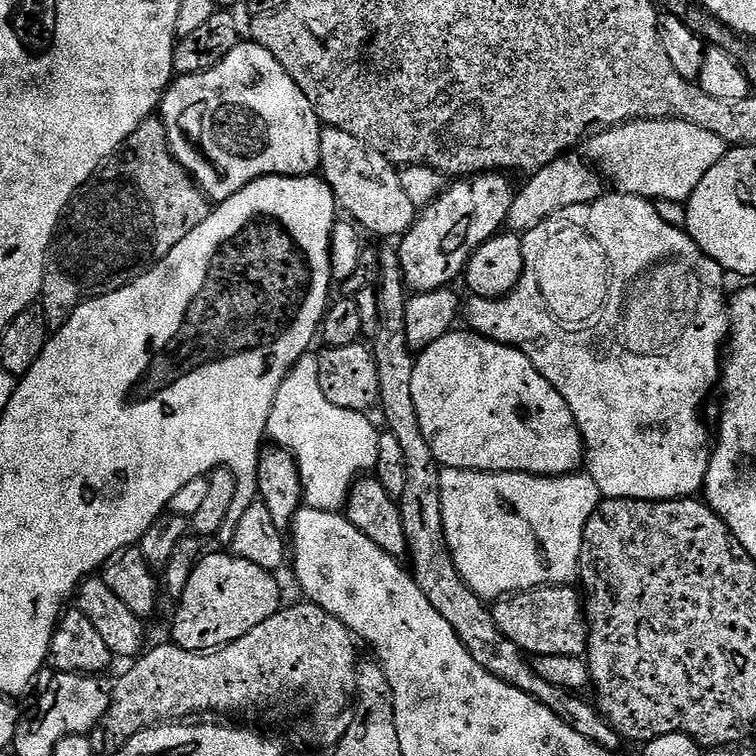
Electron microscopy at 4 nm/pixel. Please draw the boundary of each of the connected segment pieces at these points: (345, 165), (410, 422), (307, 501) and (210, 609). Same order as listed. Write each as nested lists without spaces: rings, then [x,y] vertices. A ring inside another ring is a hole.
[[[330,127],[321,131],[319,171],[324,172],[323,183],[330,186],[335,203],[339,207],[341,204],[365,233],[399,238],[412,229],[418,217],[418,204],[408,193],[397,165],[382,158],[378,150],[370,150],[366,142],[358,142],[354,134]]]
[[[395,247],[379,249],[380,279],[378,281],[378,334],[371,341],[370,347],[378,366],[378,390],[380,391],[379,411],[384,411],[387,431],[402,442],[402,454],[406,454],[406,490],[398,498],[402,514],[402,530],[406,534],[410,571],[416,577],[416,585],[430,598],[430,606],[450,622],[454,634],[466,646],[470,658],[482,666],[494,678],[530,694],[538,702],[542,702],[558,718],[565,720],[571,728],[578,730],[582,738],[594,742],[598,746],[608,748],[613,754],[619,753],[622,737],[608,724],[595,703],[588,704],[579,695],[568,692],[565,688],[555,688],[546,682],[532,669],[526,659],[526,653],[502,630],[498,630],[498,622],[494,622],[491,607],[462,578],[458,566],[452,557],[452,551],[446,538],[444,519],[442,518],[442,483],[440,472],[442,465],[434,458],[434,450],[430,450],[430,442],[426,442],[426,434],[422,434],[422,426],[418,422],[418,410],[414,410],[414,353],[406,338],[406,302],[410,289],[404,283],[400,253]]]
[[[304,354],[293,363],[276,389],[274,406],[268,410],[267,439],[273,445],[287,448],[296,459],[304,487],[304,504],[323,512],[340,512],[348,492],[361,474],[374,464],[374,432],[369,417],[362,412],[342,410],[326,402],[318,386],[318,359]]]
[[[228,550],[201,555],[175,605],[171,643],[187,652],[212,652],[242,638],[242,634],[250,634],[254,626],[266,622],[282,607],[276,578],[262,566],[254,566],[254,562],[246,562]]]

